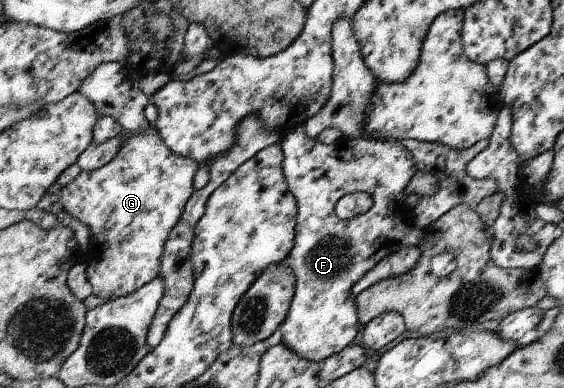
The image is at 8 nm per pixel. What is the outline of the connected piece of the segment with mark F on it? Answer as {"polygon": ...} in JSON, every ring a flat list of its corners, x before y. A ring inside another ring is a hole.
{"polygon":[[297,125,292,131,287,130,282,139,285,142,284,159,285,170,289,170,289,186,293,186,292,193,297,194,296,205,301,206,301,224,296,224,297,242,286,260,295,275,294,295,278,333,286,349,319,363,347,349,357,338,361,320,356,300,350,297,355,283,386,256,405,247,418,247,424,234,430,230,417,226,415,212,409,209,404,199,405,186,416,173,417,166,412,152,401,141,341,136,335,142,325,144,310,137,306,130,306,126],[359,191,372,196,374,207,371,211,351,220,338,217,336,206,340,198]]}

